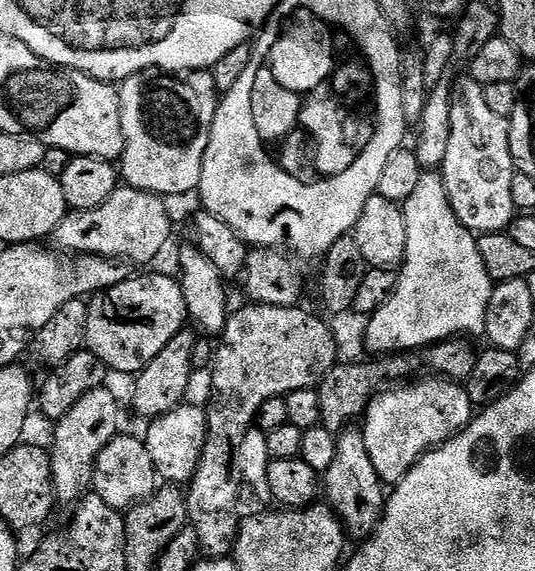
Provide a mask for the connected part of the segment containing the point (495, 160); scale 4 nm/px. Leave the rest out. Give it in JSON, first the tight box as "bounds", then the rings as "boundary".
{"bounds":[439,79,515,235],"boundary":[[[465,79],[453,99],[451,143],[447,143],[447,159],[439,170],[459,223],[474,235],[506,232],[515,216],[511,203],[514,172],[508,120],[491,112],[484,85]]]}

